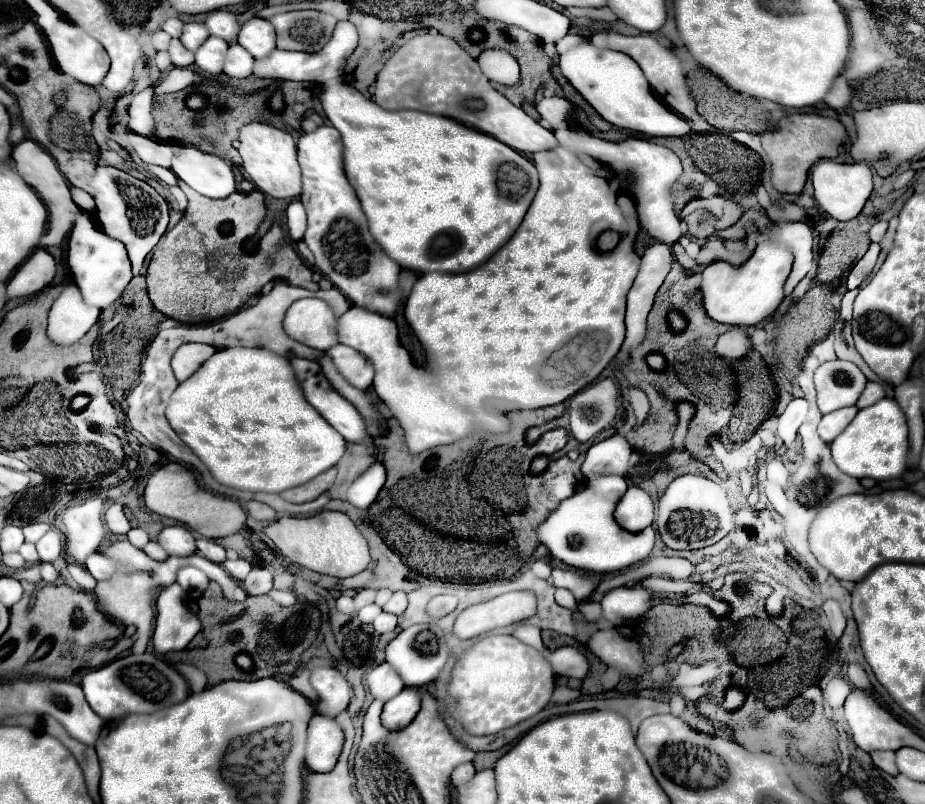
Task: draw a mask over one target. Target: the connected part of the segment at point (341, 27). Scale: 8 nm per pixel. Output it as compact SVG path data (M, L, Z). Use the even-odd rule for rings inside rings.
M348 20L338 22L334 32L332 32L332 40L326 42L326 46L316 52L316 54L306 54L306 52L286 52L286 50L274 50L270 56L260 58L254 62L254 76L258 78L274 78L274 80L296 80L296 82L318 82L324 84L326 80L340 76L344 72L344 64L346 58L354 52L358 44L358 32L356 26L350 24Z

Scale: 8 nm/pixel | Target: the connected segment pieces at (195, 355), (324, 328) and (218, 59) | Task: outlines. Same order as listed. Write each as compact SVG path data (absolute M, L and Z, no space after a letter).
M182 344L174 356L172 356L172 370L178 382L184 382L188 376L192 376L204 360L208 360L216 352L214 346L208 344Z
M302 298L288 308L282 326L290 338L310 348L326 350L338 344L334 320L336 316L334 312L330 312L330 306L324 300Z
M210 36L198 50L196 50L196 68L200 68L206 74L220 74L224 64L228 42L222 38Z

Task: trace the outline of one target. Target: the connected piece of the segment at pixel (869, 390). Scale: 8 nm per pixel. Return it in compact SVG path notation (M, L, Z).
M868 382L866 388L864 388L864 392L862 392L862 396L858 398L856 406L858 406L858 408L866 408L866 406L876 404L876 402L882 400L882 398L884 398L884 388L882 388L878 382Z

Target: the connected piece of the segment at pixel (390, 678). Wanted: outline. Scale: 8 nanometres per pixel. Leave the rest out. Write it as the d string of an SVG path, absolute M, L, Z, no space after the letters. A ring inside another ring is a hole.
M386 662L368 672L366 684L368 684L370 694L382 702L388 702L390 698L394 698L396 694L400 694L404 690L402 678L398 678L394 668L390 668L390 664L386 664Z

